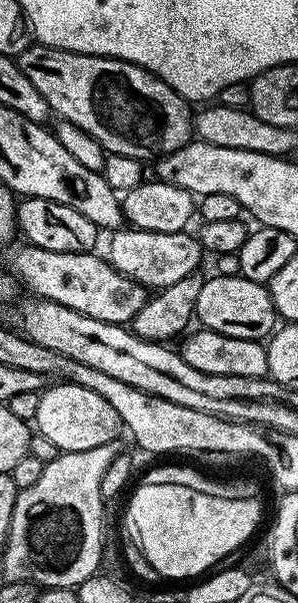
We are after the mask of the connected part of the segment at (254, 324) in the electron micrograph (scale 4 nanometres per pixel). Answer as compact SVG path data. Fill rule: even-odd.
M220 276L207 278L197 297L195 316L202 327L217 334L229 334L229 338L266 341L276 331L277 313L273 306L271 290L267 284L258 284L244 276Z

